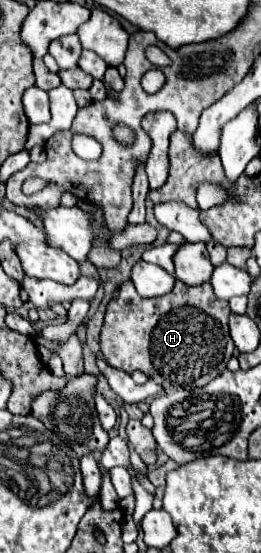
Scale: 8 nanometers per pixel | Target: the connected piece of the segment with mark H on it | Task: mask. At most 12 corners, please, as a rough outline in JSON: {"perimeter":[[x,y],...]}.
{"perimeter":[[211,284],[111,300],[101,350],[165,390],[199,388],[233,356]]}

